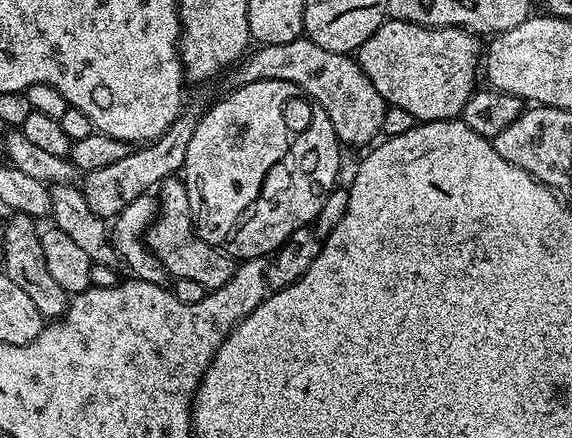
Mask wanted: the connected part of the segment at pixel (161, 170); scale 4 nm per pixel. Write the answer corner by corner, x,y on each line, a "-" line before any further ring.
188,99
173,126
169,126
169,130
161,134
158,140
128,151
127,156
121,158
121,162
113,162
113,166
101,166
86,173
82,177
81,187
85,202
89,202
89,210
104,218
116,218
134,199
150,193
168,177
176,175
183,167
185,150
189,150
189,138
193,138
193,130
197,130
197,122
204,111
205,104

